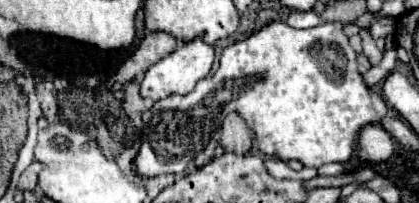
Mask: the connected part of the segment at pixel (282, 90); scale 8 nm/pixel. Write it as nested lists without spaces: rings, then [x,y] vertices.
[[[271,21],[251,37],[225,47],[221,51],[217,71],[201,79],[191,93],[173,93],[155,101],[153,107],[143,113],[141,147],[135,155],[133,171],[143,179],[165,173],[185,173],[193,159],[211,141],[211,129],[217,131],[221,127],[219,119],[231,111],[245,119],[259,141],[257,147],[261,153],[283,161],[297,159],[305,167],[321,167],[323,163],[331,161],[349,161],[357,149],[359,131],[377,123],[371,93],[357,69],[355,51],[349,45],[349,37],[345,37],[341,31],[341,25],[323,23],[311,29],[293,29],[283,21]]]

